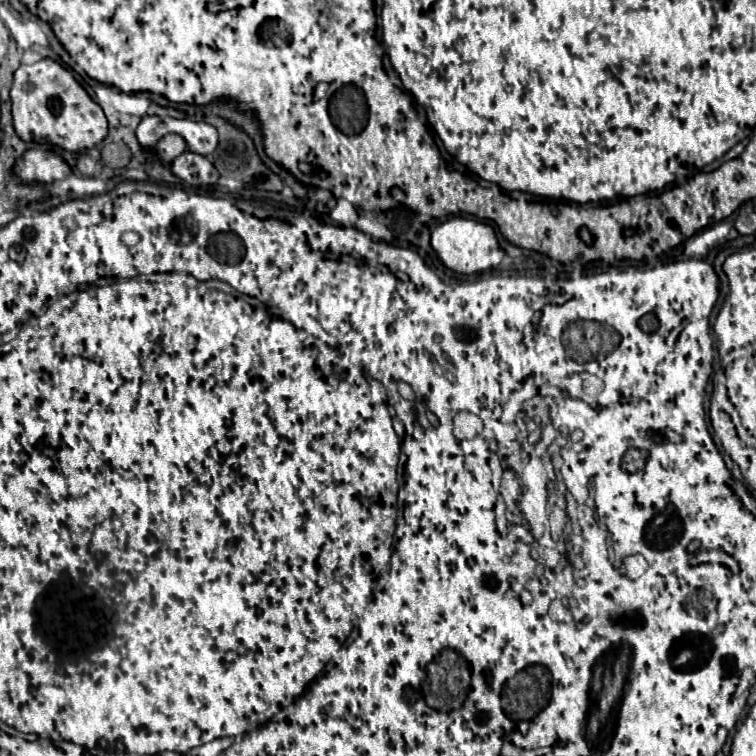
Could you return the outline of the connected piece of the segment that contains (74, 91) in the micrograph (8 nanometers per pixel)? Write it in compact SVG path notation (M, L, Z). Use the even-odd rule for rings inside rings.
M43 58L31 66L19 66L11 86L11 102L15 132L25 142L33 136L69 152L83 152L107 136L107 118L99 104L91 100L70 69L51 58Z

